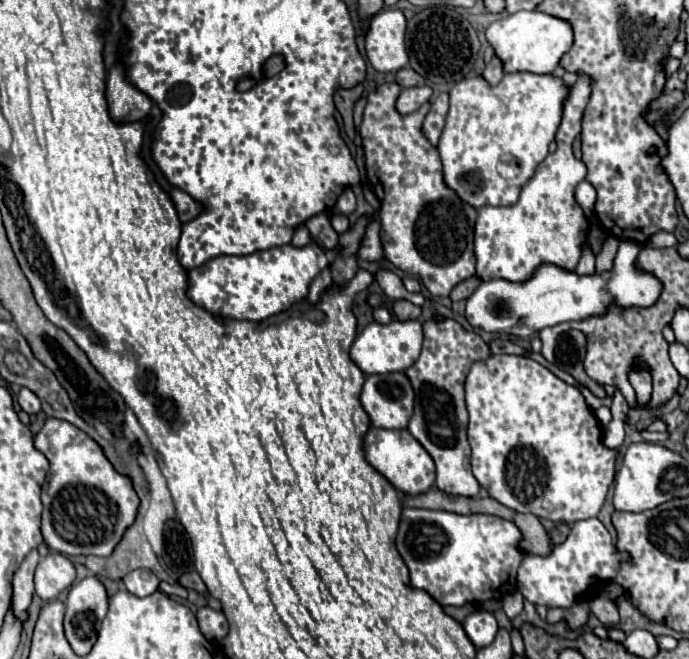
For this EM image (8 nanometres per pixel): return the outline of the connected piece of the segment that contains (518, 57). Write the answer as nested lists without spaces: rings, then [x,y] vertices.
[[[521,10],[493,22],[487,28],[485,36],[495,50],[495,56],[501,60],[505,74],[513,74],[513,72],[551,74],[557,68],[561,56],[573,44],[573,30],[569,22],[553,18],[543,12],[535,12],[535,10],[529,10],[529,12]]]

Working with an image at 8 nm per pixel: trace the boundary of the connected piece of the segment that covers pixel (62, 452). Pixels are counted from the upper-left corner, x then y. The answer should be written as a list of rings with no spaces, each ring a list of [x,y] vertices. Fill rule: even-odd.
[[[47,418],[39,434],[35,436],[35,448],[45,454],[49,460],[47,480],[43,484],[41,500],[43,500],[43,538],[49,548],[61,552],[65,556],[107,556],[113,554],[119,538],[127,532],[131,522],[135,522],[135,514],[139,510],[139,496],[133,488],[133,480],[125,474],[119,474],[115,466],[103,454],[103,448],[87,436],[77,426],[63,422],[59,418]]]

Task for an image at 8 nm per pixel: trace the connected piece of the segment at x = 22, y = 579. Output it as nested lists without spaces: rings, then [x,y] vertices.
[[[31,550],[13,576],[13,610],[21,622],[27,620],[27,608],[33,596],[33,574],[39,564],[39,552]]]

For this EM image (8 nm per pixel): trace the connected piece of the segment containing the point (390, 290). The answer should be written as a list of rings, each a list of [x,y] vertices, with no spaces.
[[[379,270],[377,276],[375,276],[375,280],[381,286],[381,290],[385,292],[385,296],[391,298],[391,300],[409,300],[409,302],[419,304],[419,306],[425,300],[423,294],[411,294],[411,292],[407,292],[405,286],[403,286],[403,282],[401,282],[401,278],[397,274],[389,272],[389,270]]]

